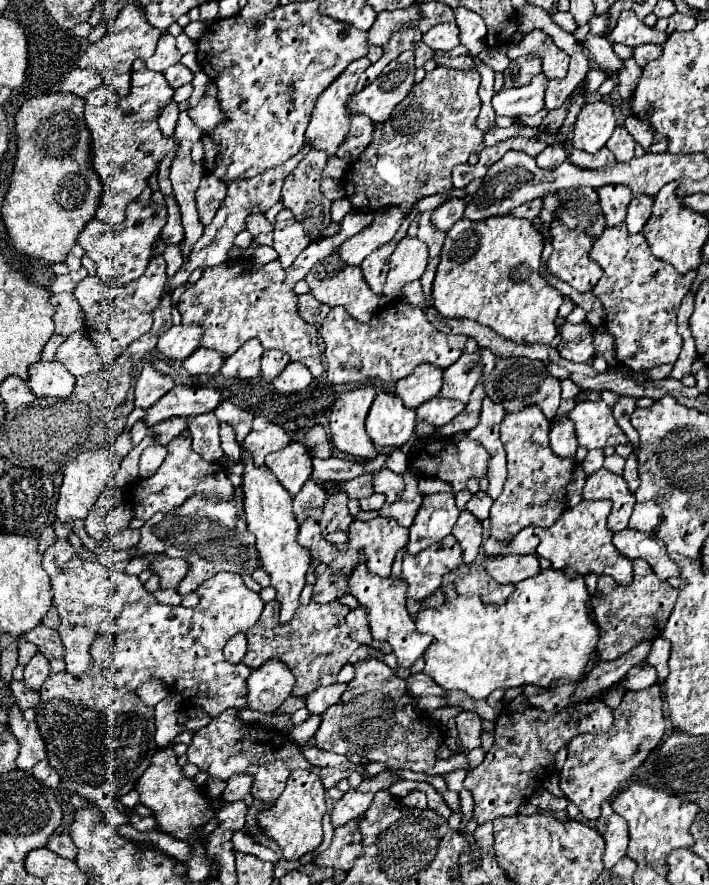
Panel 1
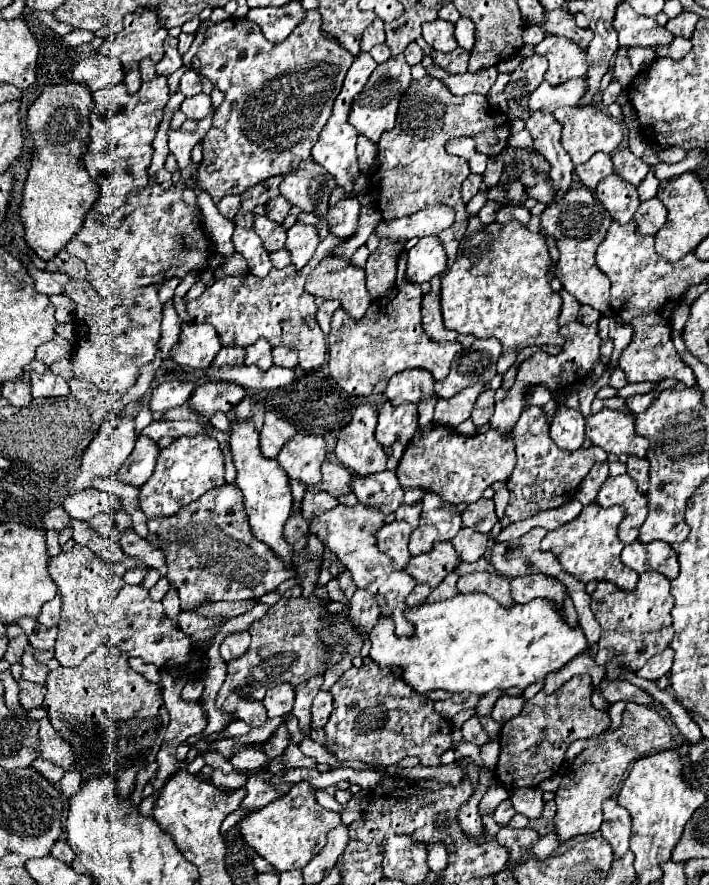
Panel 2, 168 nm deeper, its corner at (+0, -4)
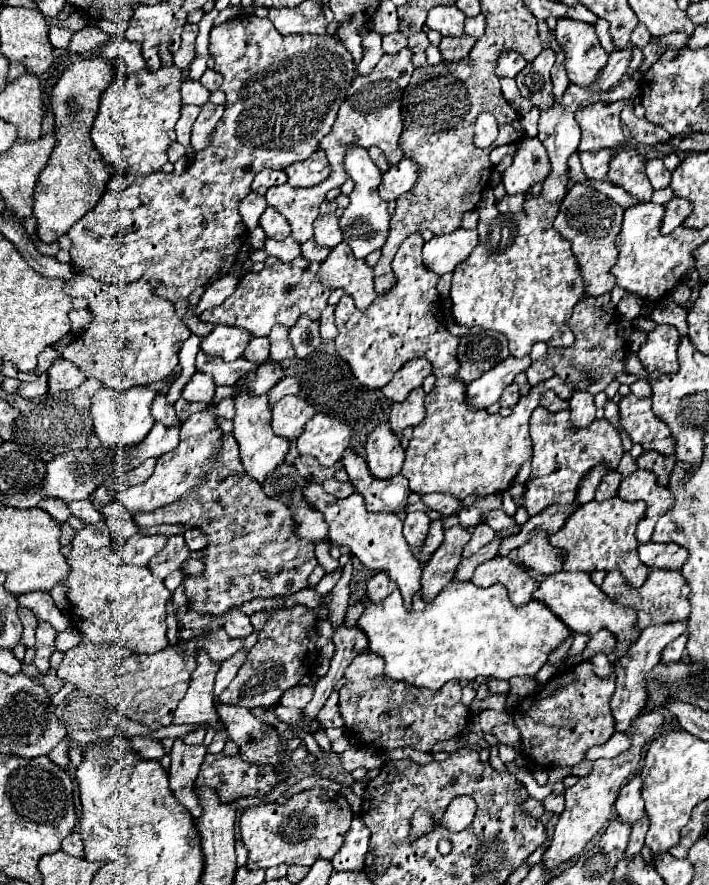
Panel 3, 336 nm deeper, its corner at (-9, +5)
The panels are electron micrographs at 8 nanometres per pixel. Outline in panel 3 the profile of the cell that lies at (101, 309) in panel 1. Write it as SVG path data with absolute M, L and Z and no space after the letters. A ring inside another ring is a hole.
M73 275L65 281L65 291L75 297L85 297L89 301L89 311L93 315L91 325L87 331L83 331L71 345L65 349L61 347L61 357L75 363L87 377L97 377L105 387L123 391L135 385L151 385L155 381L165 379L179 363L177 359L177 343L185 341L191 331L185 327L181 317L175 313L175 307L171 301L155 295L147 285L141 285L141 281L131 285L105 285L101 281L91 279L89 275Z

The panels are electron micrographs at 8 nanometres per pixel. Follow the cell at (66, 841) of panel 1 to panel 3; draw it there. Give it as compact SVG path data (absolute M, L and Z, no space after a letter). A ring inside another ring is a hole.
M73 831L71 835L67 835L61 843L61 849L73 857L83 857L83 841L81 835L77 831Z

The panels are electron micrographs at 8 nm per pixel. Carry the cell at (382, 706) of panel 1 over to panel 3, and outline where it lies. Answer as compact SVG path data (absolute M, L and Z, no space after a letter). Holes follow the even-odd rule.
M377 653L357 655L347 667L345 679L347 683L339 689L343 723L355 741L369 749L393 751L407 745L417 751L431 751L435 743L461 735L469 721L469 709L461 703L459 683L445 683L445 687L429 691L405 681L385 679L383 659Z

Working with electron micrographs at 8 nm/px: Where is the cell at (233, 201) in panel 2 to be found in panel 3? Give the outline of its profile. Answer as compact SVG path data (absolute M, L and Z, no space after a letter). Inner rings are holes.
M249 193L247 197L241 199L239 203L239 213L241 213L241 219L247 227L247 231L253 231L259 223L259 217L261 213L267 209L267 203L265 203L265 197L263 195L257 195L257 193Z

